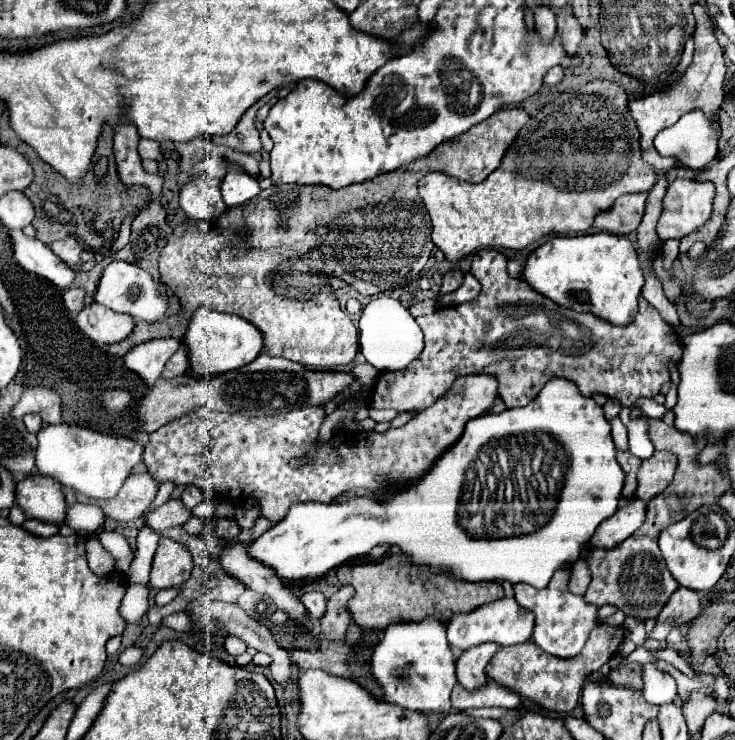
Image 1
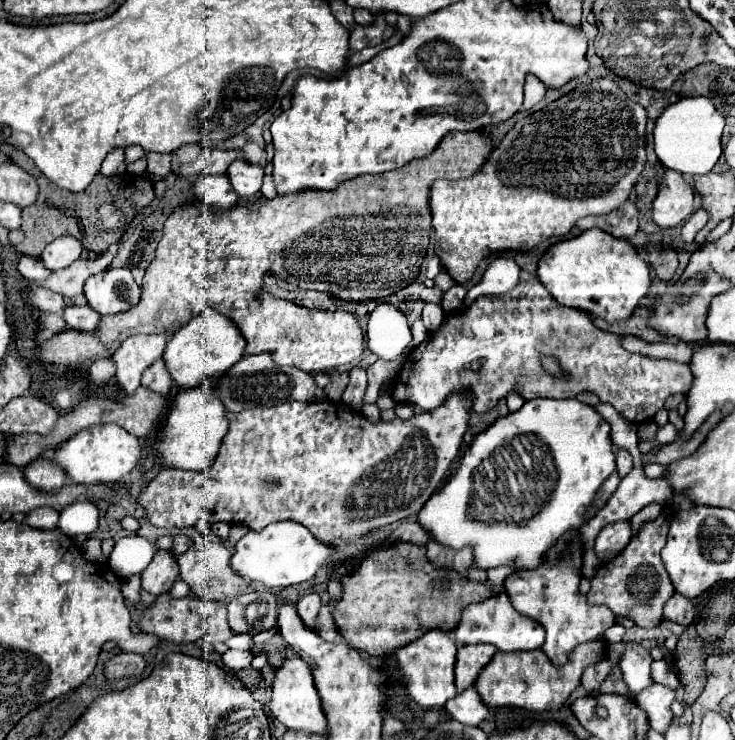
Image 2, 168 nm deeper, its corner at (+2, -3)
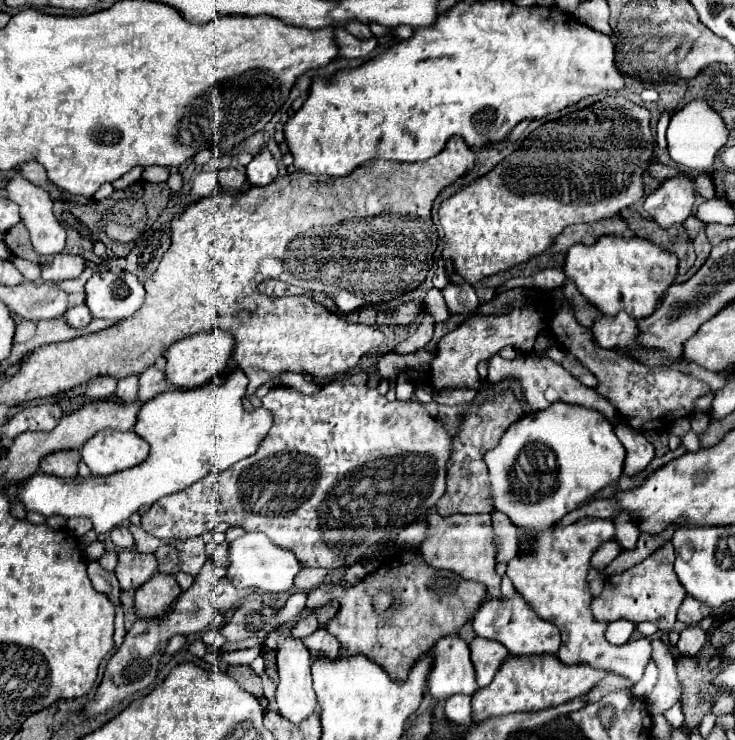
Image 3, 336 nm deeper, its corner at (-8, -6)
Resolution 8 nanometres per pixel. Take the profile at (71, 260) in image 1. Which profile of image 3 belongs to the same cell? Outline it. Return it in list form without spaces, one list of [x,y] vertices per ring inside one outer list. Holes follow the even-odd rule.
[[[56,254],[48,264],[42,264],[40,278],[46,282],[62,282],[70,278],[78,278],[84,270],[84,258],[72,254]]]

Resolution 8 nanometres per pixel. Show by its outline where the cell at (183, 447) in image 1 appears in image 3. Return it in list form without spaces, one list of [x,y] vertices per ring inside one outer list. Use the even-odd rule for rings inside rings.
[[[358,370],[358,372],[350,372],[344,376],[326,380],[316,394],[302,394],[302,392],[288,390],[288,388],[270,390],[262,398],[262,406],[272,410],[274,426],[270,428],[268,436],[260,442],[258,452],[236,462],[232,468],[228,468],[224,472],[212,472],[212,476],[206,476],[204,480],[188,486],[182,492],[176,492],[172,496],[164,496],[156,504],[152,504],[152,508],[142,516],[142,528],[156,538],[186,540],[186,538],[200,536],[208,530],[214,530],[220,522],[226,522],[230,526],[242,526],[246,532],[264,532],[280,548],[290,548],[292,552],[296,552],[296,558],[300,560],[300,564],[304,564],[304,568],[328,568],[328,570],[332,570],[332,568],[354,566],[368,552],[368,548],[374,546],[388,530],[408,526],[430,512],[430,508],[440,500],[440,496],[446,490],[446,462],[448,462],[450,452],[452,452],[452,436],[444,430],[442,422],[434,420],[428,414],[424,404],[414,402],[414,400],[390,402],[376,388],[370,388],[368,380],[370,380],[368,374],[364,370]]]

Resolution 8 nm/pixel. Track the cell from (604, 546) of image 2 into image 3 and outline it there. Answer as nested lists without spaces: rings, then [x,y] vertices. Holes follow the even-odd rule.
[[[610,540],[610,542],[602,544],[602,546],[594,552],[594,556],[592,556],[592,568],[604,570],[618,554],[620,554],[620,544],[618,544],[618,542]]]

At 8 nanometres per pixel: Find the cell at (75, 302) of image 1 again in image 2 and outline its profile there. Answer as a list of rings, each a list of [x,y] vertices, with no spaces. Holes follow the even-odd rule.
[[[32,287],[30,289],[30,301],[40,311],[50,311],[50,313],[64,311],[64,307],[66,307],[66,301],[60,293],[54,293],[54,291],[44,289],[44,287]]]

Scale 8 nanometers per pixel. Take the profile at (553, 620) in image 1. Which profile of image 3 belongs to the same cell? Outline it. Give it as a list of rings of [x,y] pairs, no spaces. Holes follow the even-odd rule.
[[[584,516],[570,526],[556,528],[552,532],[536,532],[530,536],[530,550],[514,556],[508,562],[506,574],[514,588],[528,600],[528,604],[548,622],[556,624],[562,632],[562,662],[564,664],[588,664],[596,670],[614,672],[618,676],[638,682],[650,662],[650,640],[630,640],[622,646],[614,646],[604,638],[606,622],[594,620],[590,612],[590,590],[586,574],[590,570],[590,558],[606,540],[616,540],[616,528],[612,520]]]

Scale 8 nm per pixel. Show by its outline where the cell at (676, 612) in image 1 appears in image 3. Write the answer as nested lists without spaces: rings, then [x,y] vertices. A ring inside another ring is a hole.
[[[686,596],[686,600],[682,602],[680,610],[678,610],[678,620],[684,624],[698,624],[700,620],[704,620],[712,610],[706,604],[700,604],[700,600]]]

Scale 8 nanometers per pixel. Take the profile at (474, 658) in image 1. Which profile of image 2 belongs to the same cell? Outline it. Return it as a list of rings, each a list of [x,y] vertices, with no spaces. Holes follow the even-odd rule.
[[[482,643],[482,645],[464,645],[458,649],[456,655],[456,689],[458,693],[466,691],[470,685],[474,685],[478,673],[482,671],[482,667],[494,657],[496,647]]]

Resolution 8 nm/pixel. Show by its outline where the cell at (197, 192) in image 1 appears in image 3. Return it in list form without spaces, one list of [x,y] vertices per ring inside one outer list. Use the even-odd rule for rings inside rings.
[[[224,168],[218,172],[218,182],[226,190],[242,190],[242,186],[246,184],[246,176],[236,168]]]

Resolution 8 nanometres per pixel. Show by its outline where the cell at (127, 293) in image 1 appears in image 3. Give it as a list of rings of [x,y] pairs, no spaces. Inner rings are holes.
[[[94,272],[86,282],[86,306],[94,318],[110,318],[114,322],[132,316],[144,302],[142,282],[130,272]]]

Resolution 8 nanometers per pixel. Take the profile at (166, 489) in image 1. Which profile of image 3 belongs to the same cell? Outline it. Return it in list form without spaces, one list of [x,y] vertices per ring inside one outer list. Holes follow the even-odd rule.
[[[124,526],[114,528],[114,530],[110,532],[110,538],[112,538],[112,542],[114,542],[116,548],[132,548],[132,546],[134,546],[134,538],[132,538],[130,530],[124,528]]]

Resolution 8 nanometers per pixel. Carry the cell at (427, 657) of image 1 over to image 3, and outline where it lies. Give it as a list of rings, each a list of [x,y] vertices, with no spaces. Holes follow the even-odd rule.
[[[446,636],[432,648],[434,664],[428,676],[428,692],[434,700],[452,694],[472,696],[478,690],[468,644],[458,636]]]

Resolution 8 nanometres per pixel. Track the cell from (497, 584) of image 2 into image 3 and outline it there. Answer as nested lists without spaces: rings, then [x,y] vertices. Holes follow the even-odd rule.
[[[492,512],[492,526],[498,536],[498,562],[510,562],[518,554],[518,528],[504,512]]]

